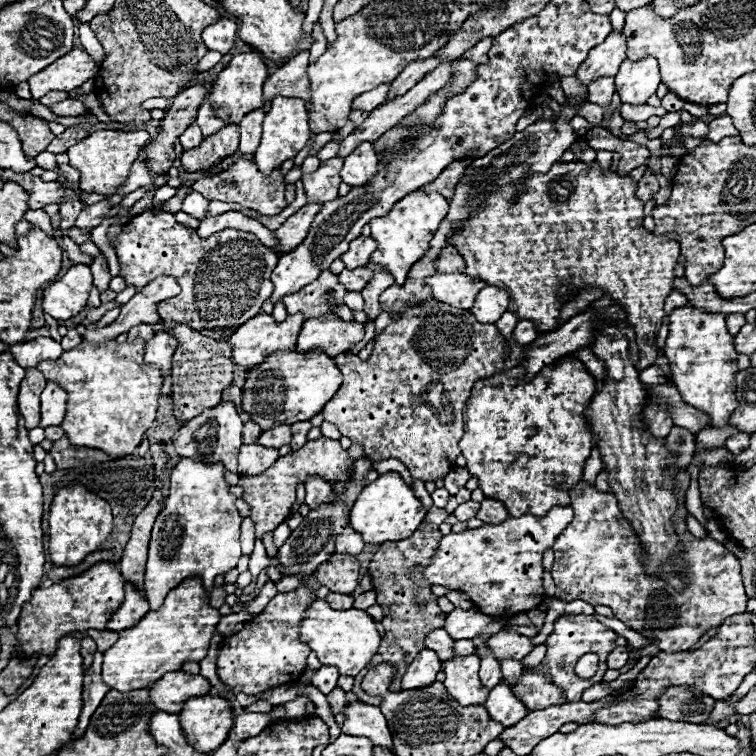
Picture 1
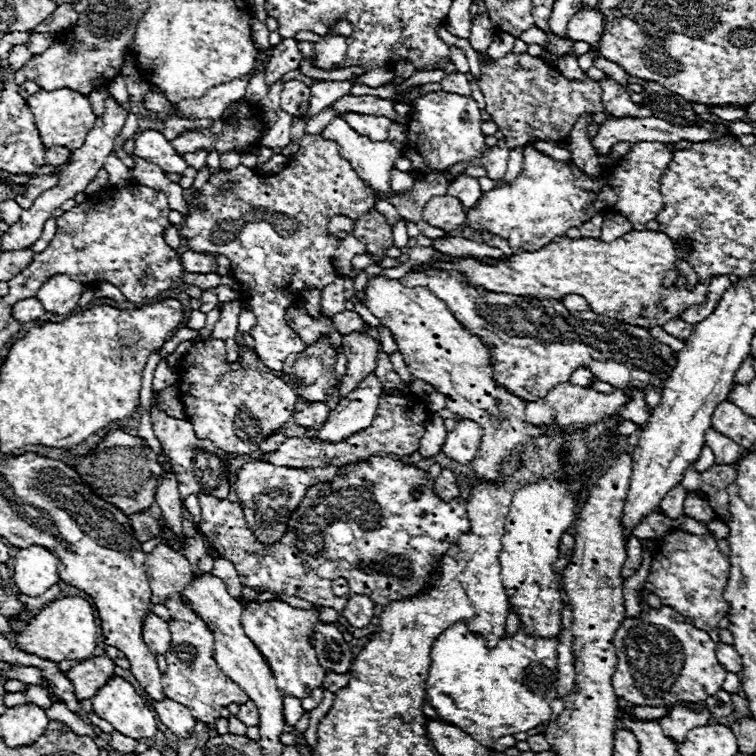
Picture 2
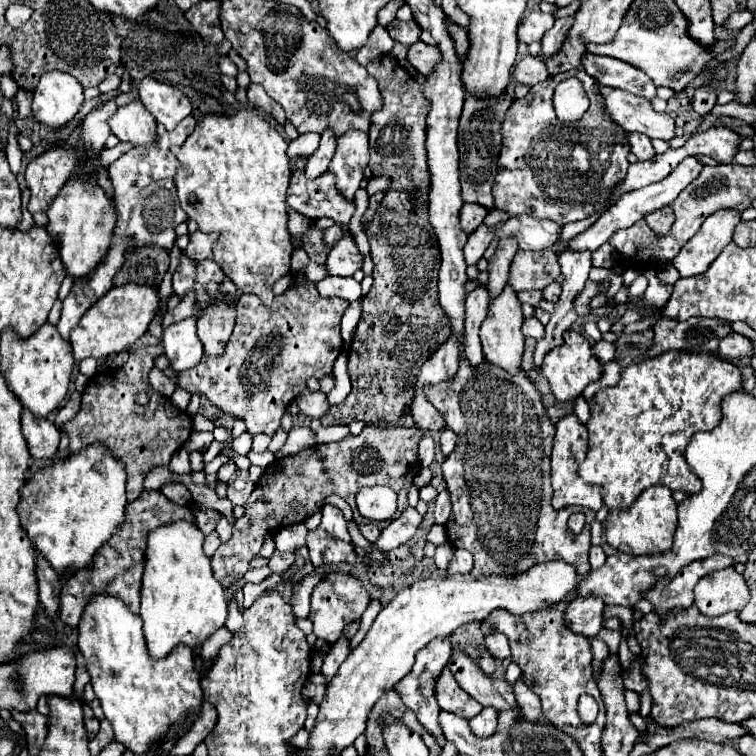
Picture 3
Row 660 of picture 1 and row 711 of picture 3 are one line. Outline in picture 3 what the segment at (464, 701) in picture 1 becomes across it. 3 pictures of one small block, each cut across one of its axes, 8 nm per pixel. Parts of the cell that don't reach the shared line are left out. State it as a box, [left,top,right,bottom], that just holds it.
[436,668,482,720]

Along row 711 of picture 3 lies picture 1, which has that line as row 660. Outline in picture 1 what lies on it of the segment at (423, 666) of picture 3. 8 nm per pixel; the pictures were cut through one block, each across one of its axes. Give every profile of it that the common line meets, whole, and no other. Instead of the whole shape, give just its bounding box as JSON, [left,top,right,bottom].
[402,650,440,690]

